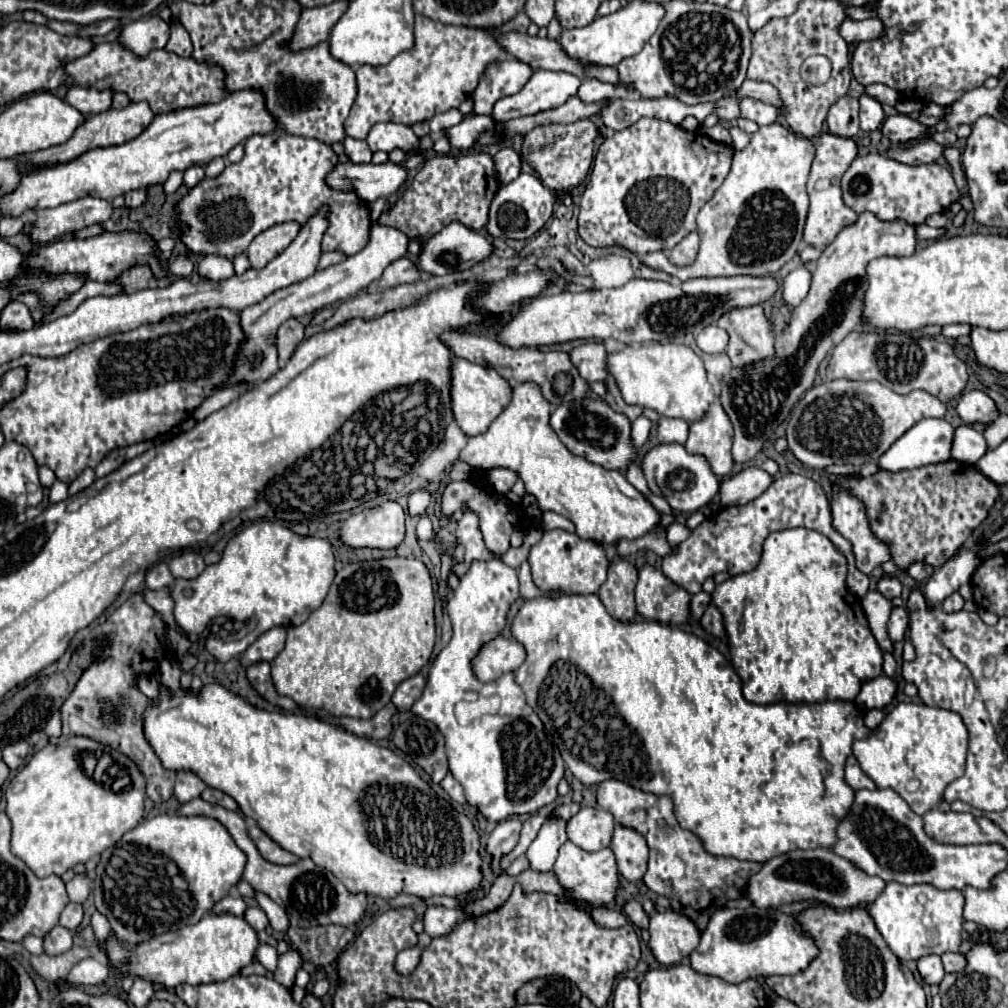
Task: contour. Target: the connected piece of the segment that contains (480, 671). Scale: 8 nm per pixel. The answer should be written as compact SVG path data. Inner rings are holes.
M497 637L479 651L479 655L473 661L473 671L479 681L489 683L507 671L517 671L525 657L527 653L521 643Z

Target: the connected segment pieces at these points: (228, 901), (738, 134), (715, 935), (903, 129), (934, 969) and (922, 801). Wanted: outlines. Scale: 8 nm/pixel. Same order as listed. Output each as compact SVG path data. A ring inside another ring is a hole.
M227 895L227 897L223 897L221 901L217 901L217 903L213 905L213 909L211 909L211 911L213 911L215 915L223 915L223 913L231 913L231 915L243 917L245 909L247 909L247 905L245 905L243 897L239 897L239 895Z
M729 127L729 133L731 133L731 139L733 139L733 143L731 143L733 149L747 147L747 143L749 143L749 135L747 133L743 133L739 127Z
M719 909L711 915L707 929L701 931L701 943L689 955L691 969L703 975L719 977L727 983L761 979L769 975L795 975L803 971L817 955L813 939L801 933L793 915L777 909Z
M891 115L881 125L883 137L887 137L891 143L903 143L909 139L921 139L927 133L927 127L917 123L909 115Z
M927 955L927 957L917 959L917 971L923 977L923 981L929 983L929 985L941 983L941 979L945 977L945 971L943 971L939 955Z
M897 703L869 739L853 743L853 755L879 789L893 789L907 801L911 811L923 815L941 801L945 787L963 775L967 741L967 727L959 713L923 703ZM913 777L921 781L921 787L909 793L905 787Z

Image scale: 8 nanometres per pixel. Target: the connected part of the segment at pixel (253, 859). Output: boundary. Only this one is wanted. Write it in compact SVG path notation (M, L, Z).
M193 799L189 803L183 803L177 809L179 815L205 815L205 817L215 817L217 821L221 821L227 831L231 833L231 837L235 839L237 847L247 855L247 865L245 865L245 873L243 879L255 889L261 891L265 895L269 895L277 905L283 903L285 913L289 915L291 927L315 927L315 925L355 925L367 907L367 895L365 893L349 893L345 889L345 885L327 869L315 865L311 859L299 859L293 865L275 865L269 863L267 859L261 857L261 853L257 851L255 843L251 841L251 837L247 835L247 827L245 821L239 813L223 809L221 805L213 805L199 799Z

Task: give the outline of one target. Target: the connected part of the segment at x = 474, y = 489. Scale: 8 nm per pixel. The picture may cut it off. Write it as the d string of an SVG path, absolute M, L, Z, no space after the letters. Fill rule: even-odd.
M477 477L475 481L459 481L459 483L453 481L445 487L445 491L441 493L443 517L449 517L453 511L457 511L461 503L467 503L467 509L475 511L481 517L481 533L487 549L495 555L503 555L509 549L509 535L515 531L515 527L521 525L521 515L525 515L525 511L521 507L499 501L497 493L487 489L487 483L481 477Z

